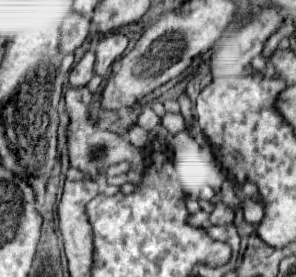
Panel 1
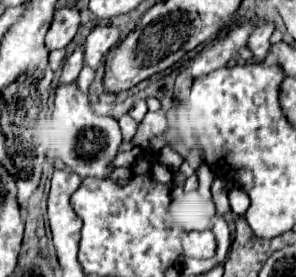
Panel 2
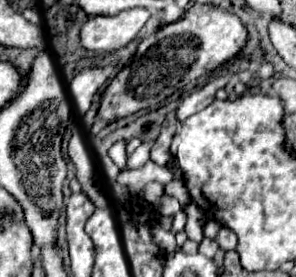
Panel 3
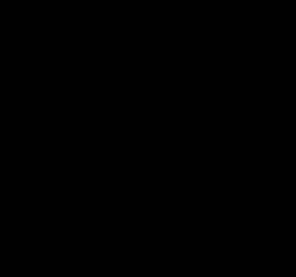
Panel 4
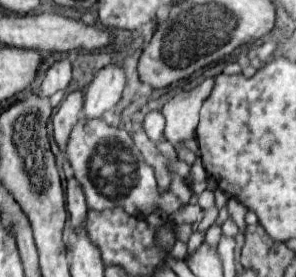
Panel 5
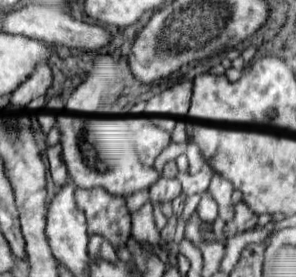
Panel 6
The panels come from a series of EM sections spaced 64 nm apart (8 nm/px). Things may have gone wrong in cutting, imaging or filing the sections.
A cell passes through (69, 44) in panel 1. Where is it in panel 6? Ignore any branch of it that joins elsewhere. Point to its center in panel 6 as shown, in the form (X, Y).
(41, 82)

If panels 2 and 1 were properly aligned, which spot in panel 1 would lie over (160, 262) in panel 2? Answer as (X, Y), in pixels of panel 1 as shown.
(172, 273)

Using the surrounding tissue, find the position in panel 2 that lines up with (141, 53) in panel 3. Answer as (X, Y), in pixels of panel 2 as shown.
(149, 19)

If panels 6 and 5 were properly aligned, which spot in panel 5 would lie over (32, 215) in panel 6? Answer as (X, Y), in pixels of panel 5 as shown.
(50, 241)

